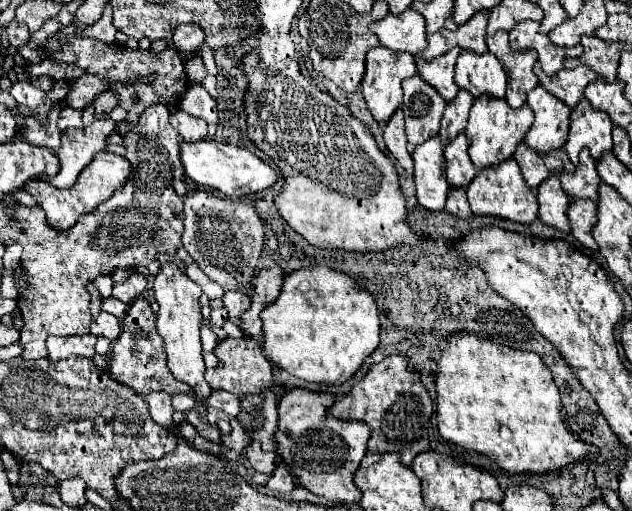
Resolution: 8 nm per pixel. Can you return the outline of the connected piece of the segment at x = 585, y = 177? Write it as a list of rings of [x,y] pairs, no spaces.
[[[581,150],[575,174],[561,174],[559,180],[561,180],[563,190],[571,198],[587,198],[587,200],[597,200],[599,198],[601,178],[597,174],[595,160],[591,158],[589,150]]]

